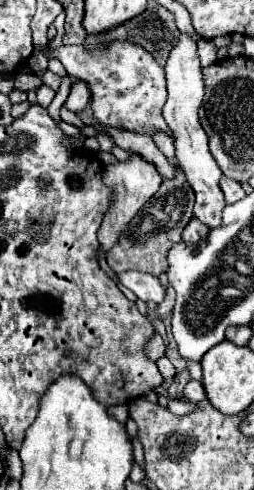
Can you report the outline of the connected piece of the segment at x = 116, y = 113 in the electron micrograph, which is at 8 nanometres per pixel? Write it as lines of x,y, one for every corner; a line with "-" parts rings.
112,40
110,44
106,44
102,48
88,48
84,44
82,46
62,46
52,52
52,58
58,58
64,64
68,74
78,76
88,82
88,88
92,92
90,108
100,126
122,128
128,132
148,134
148,136
152,136
156,132
164,132
170,138
174,138
174,134
170,134
170,128
166,126
166,120
162,118
162,106
166,104
166,94
168,94
164,68
158,66
156,58
148,50
142,50
142,46
134,46
132,42
122,42
122,40

